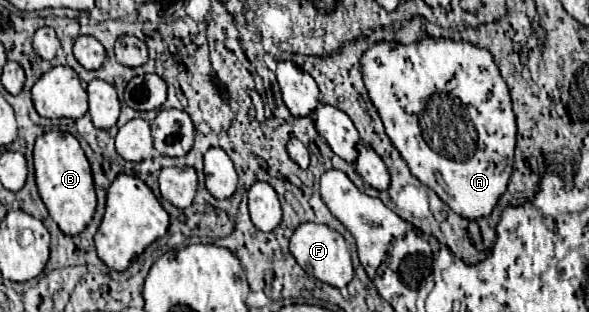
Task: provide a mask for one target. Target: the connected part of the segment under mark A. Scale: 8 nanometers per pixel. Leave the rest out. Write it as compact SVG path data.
M425 38L417 44L379 42L361 58L363 80L385 124L387 136L407 162L411 174L429 186L451 210L467 220L489 216L507 190L513 170L517 124L511 96L493 56L469 42Z

